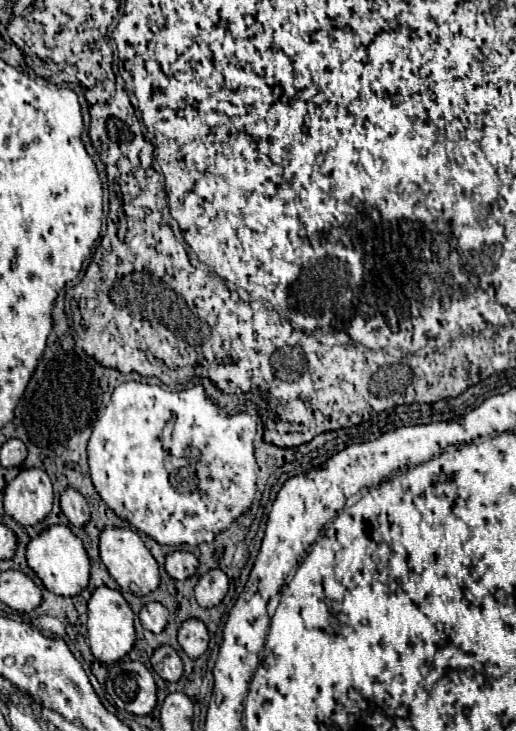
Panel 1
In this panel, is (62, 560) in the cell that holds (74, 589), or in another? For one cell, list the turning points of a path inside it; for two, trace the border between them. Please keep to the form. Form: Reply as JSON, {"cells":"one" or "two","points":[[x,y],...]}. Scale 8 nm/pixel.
{"cells":"one","points":[[68,575]]}

